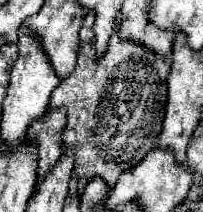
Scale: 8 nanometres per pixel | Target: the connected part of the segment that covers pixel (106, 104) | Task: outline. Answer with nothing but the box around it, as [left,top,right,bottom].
[48,16,170,196]

